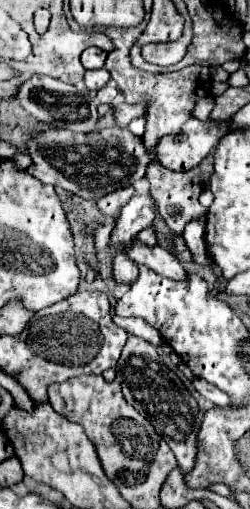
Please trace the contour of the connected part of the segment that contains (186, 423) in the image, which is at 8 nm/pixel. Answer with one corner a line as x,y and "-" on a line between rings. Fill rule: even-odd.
130,336
122,356
118,360
116,366
116,374
118,380
122,384
122,392
128,400
130,406
134,406
142,416
146,416
146,420
154,426
154,430
158,434
162,434
162,438
166,438
168,446
172,448
180,470
190,470
194,466
194,446
196,446
196,434
198,434
198,426
200,426
200,410
196,400
190,396
190,392
186,390
186,386
182,384
182,380
166,368
166,364
162,362
158,350
136,336

